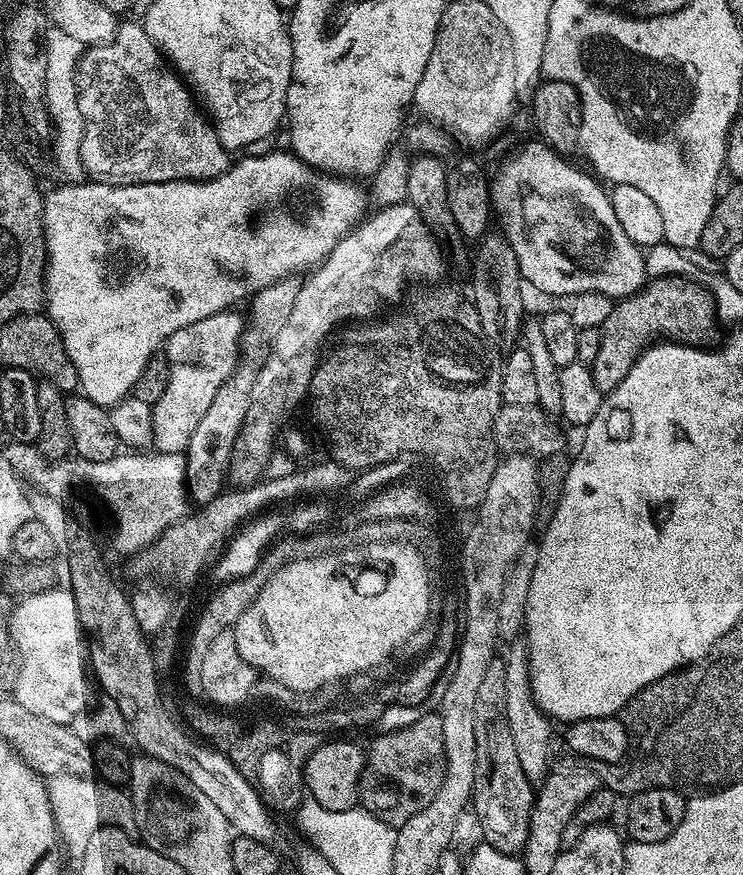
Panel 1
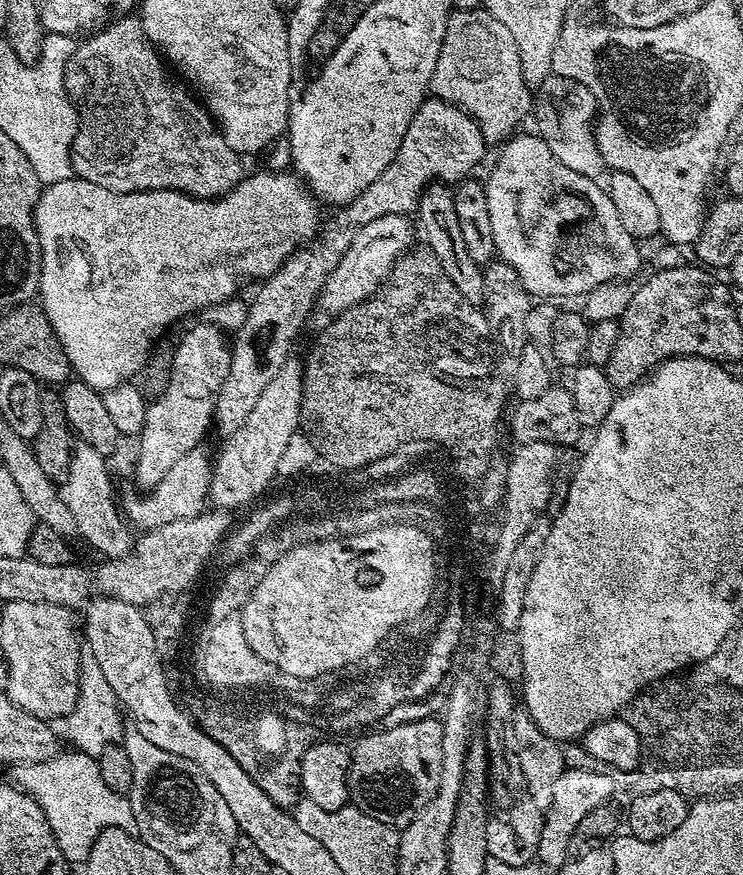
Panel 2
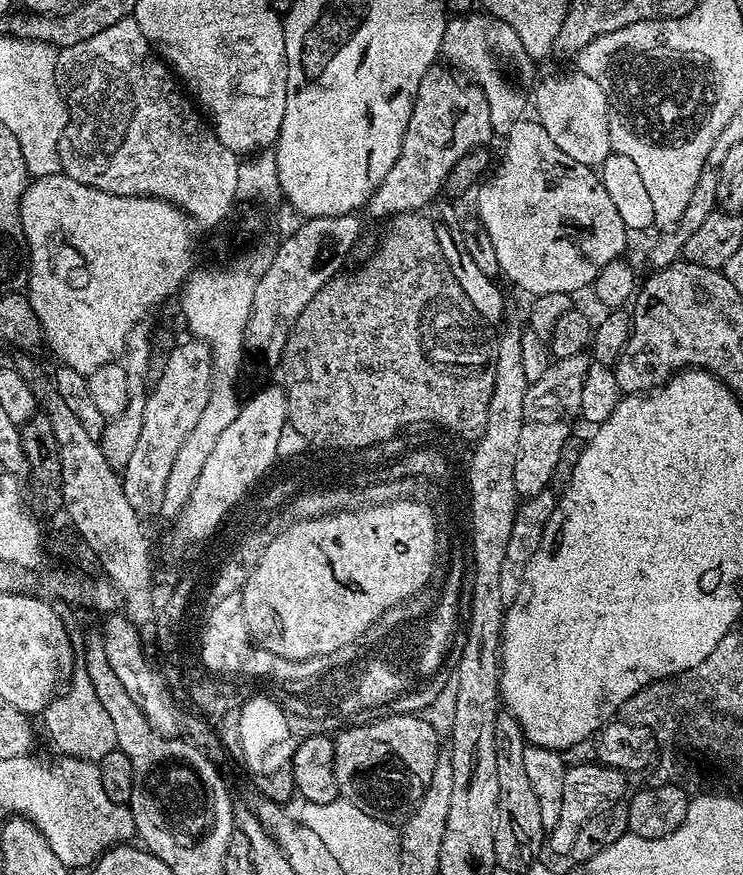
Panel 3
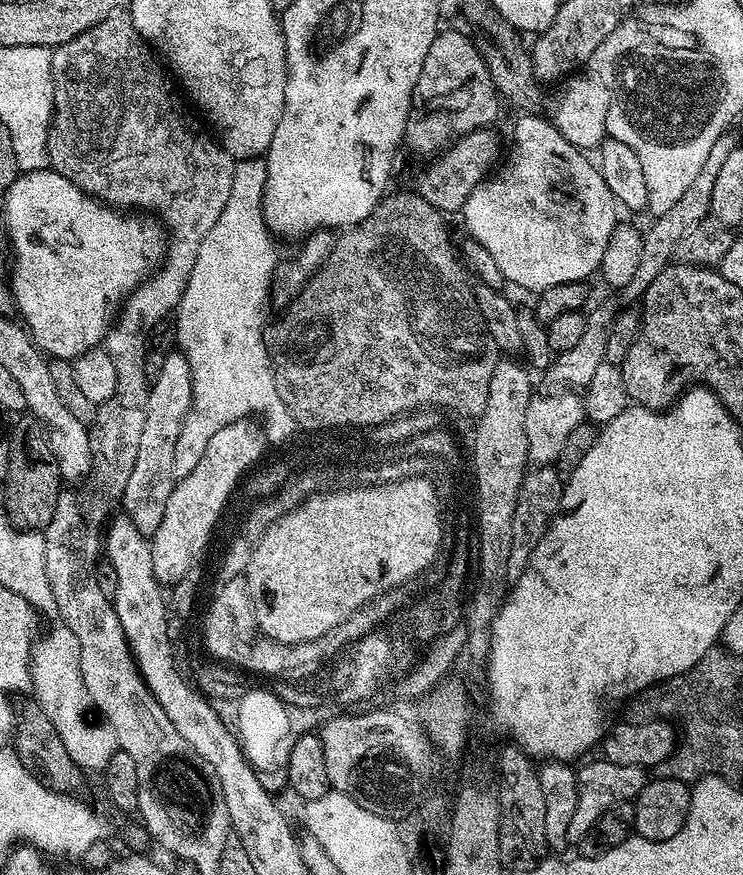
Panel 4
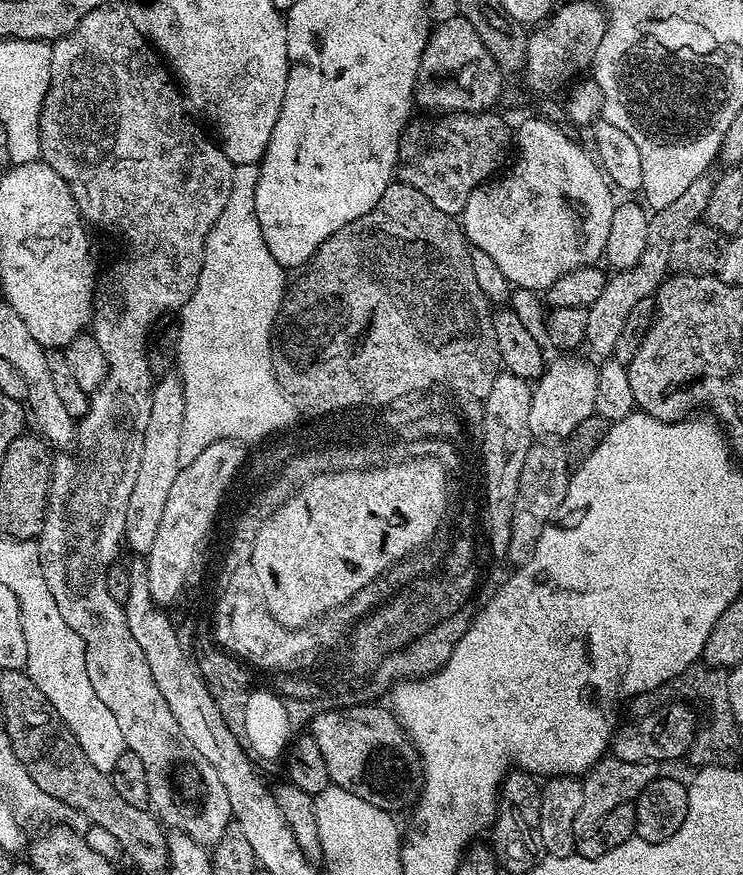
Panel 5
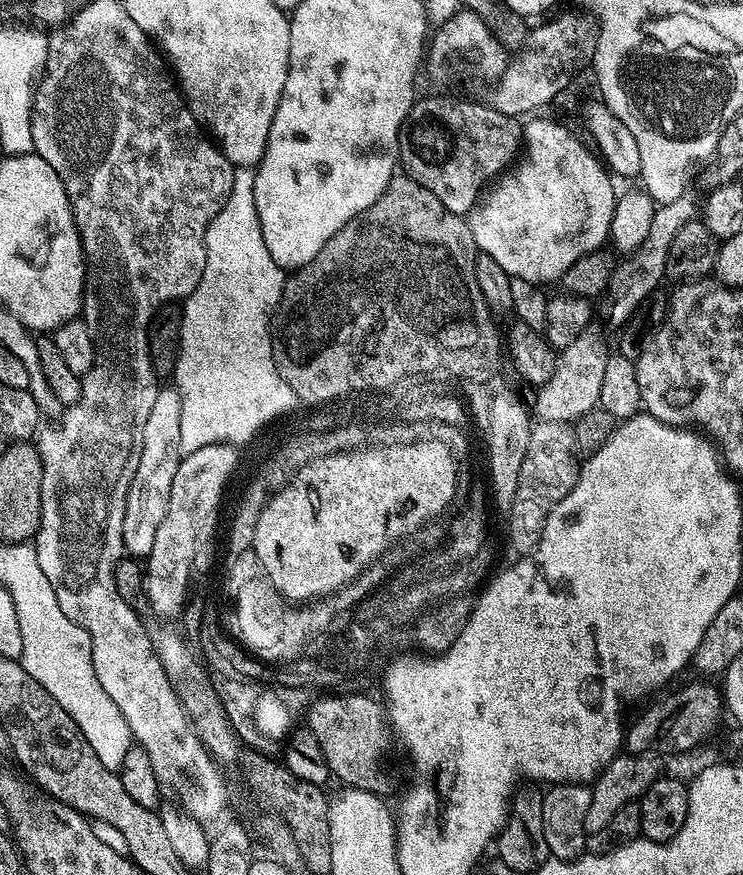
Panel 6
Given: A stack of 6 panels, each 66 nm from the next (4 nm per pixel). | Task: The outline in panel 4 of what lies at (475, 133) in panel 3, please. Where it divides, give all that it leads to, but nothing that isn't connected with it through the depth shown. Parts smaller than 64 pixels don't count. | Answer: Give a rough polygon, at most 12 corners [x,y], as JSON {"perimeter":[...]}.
{"perimeter":[[430,42],[403,143],[435,157],[496,120],[481,49]]}

